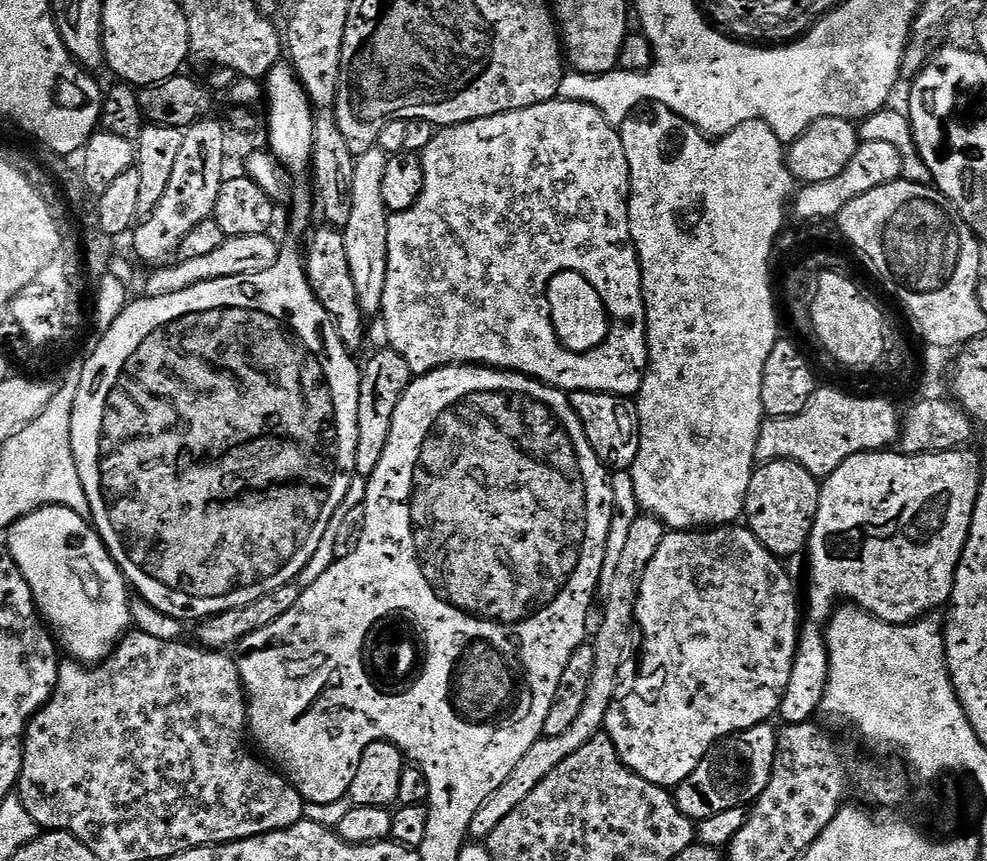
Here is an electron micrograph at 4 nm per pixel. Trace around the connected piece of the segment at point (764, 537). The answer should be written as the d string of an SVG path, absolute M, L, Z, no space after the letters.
M772 460L763 463L760 469L753 471L749 477L747 502L744 504L746 526L756 538L777 559L787 560L807 547L809 535L812 533L813 522L817 518L820 484L817 477L812 476L805 467L792 460Z

